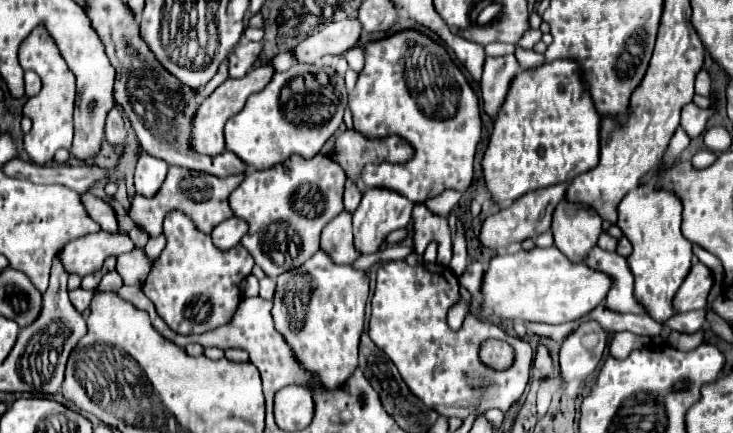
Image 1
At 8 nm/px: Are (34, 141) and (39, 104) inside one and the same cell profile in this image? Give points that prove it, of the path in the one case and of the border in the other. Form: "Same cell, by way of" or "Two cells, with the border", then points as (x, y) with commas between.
Same cell, by way of (39, 122)

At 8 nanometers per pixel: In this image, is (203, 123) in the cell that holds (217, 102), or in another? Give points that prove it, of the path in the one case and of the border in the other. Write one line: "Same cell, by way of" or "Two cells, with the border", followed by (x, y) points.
Same cell, by way of (212, 115)

